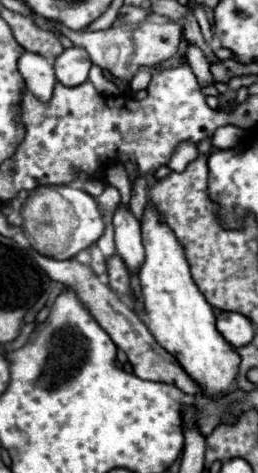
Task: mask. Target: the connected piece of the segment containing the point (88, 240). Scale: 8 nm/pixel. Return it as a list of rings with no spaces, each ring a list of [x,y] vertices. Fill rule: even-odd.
[[[63,184],[63,186],[45,186],[35,188],[27,202],[21,208],[23,216],[23,232],[31,240],[31,246],[49,258],[67,260],[73,258],[77,252],[95,244],[103,234],[103,218],[97,202],[91,194],[87,194],[77,184]],[[41,204],[41,206],[39,206]],[[47,204],[47,206],[43,206]]]

